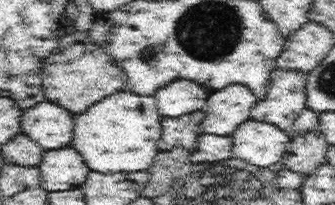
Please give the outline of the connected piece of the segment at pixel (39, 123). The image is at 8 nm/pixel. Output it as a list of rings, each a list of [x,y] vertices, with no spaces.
[[[43,102],[23,114],[23,132],[49,150],[65,148],[75,136],[75,116],[53,102]]]

